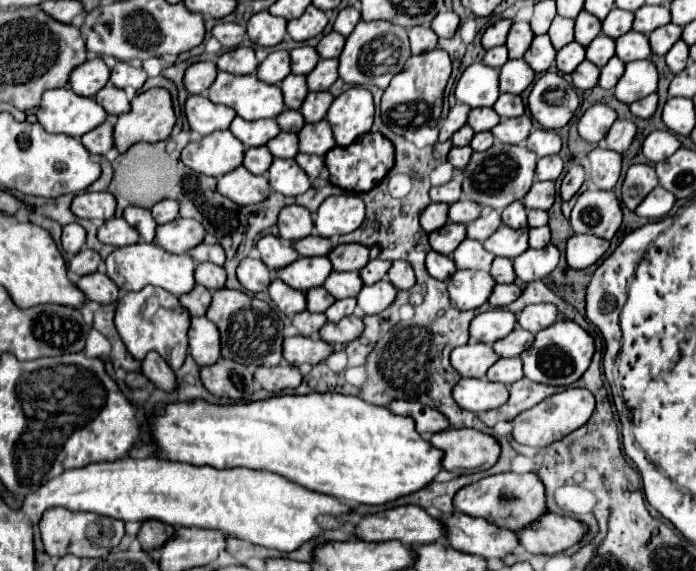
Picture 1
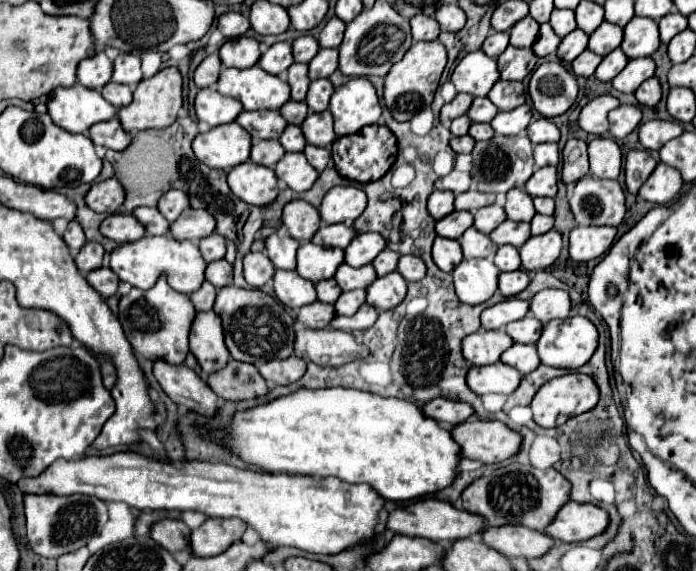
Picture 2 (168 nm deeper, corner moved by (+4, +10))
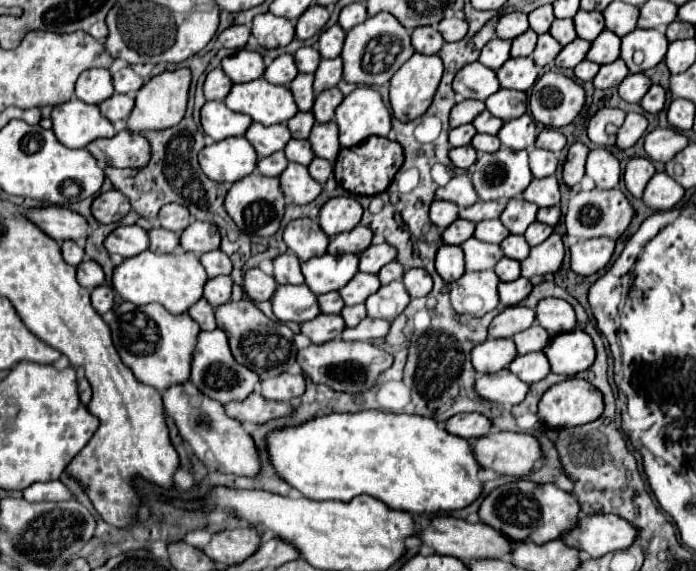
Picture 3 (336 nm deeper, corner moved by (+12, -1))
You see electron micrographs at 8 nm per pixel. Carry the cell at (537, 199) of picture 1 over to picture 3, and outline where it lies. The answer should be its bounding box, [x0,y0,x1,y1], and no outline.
[522,177,560,207]

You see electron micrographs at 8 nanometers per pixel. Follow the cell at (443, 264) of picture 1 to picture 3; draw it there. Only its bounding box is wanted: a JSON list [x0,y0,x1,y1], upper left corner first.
[434,245,464,283]

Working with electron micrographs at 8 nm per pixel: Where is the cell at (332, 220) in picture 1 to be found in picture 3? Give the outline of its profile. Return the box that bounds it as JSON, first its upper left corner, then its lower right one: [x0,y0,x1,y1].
[318,197,362,237]

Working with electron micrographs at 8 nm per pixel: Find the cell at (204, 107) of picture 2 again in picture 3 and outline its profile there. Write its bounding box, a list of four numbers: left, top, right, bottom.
[200,101,252,141]

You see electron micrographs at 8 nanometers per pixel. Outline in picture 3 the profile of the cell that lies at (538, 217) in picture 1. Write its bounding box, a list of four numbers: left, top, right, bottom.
[536,207,560,227]

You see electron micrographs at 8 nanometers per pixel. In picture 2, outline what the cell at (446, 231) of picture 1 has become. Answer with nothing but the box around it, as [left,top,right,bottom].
[436,212,474,238]

